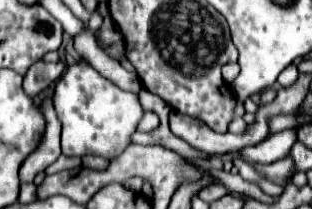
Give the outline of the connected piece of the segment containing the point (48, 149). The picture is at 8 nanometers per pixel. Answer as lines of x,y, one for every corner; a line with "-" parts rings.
49,98
41,106
43,106
43,112
47,116
47,130
45,130
45,136
43,136
43,142
39,144
39,148
23,162
23,166
19,170
23,184
33,182
39,172
43,172
49,164
53,164
61,156
61,148
59,148
61,124
57,120
57,114
55,114

